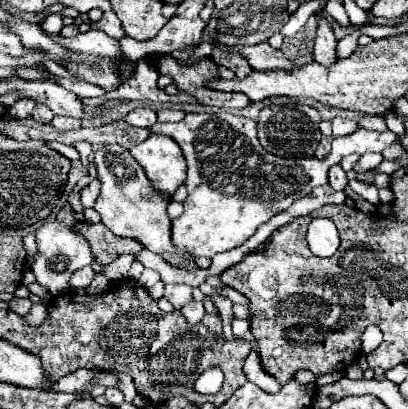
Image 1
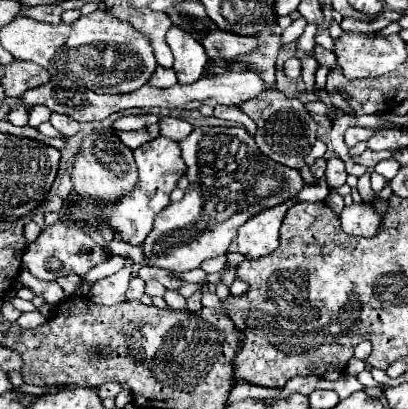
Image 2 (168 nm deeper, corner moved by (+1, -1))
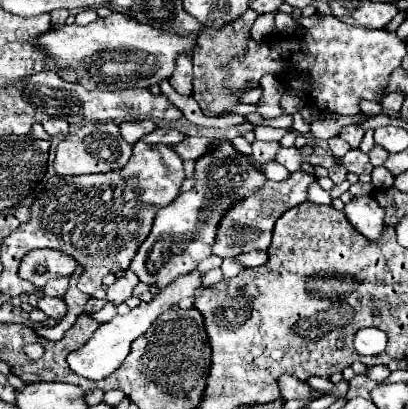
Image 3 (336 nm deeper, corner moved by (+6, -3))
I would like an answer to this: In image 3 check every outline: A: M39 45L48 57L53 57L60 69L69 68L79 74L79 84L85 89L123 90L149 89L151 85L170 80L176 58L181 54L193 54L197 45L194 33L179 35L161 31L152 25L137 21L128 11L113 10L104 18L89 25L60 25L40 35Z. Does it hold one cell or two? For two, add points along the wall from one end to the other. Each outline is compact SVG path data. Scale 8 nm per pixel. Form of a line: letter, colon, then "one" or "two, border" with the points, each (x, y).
A: one

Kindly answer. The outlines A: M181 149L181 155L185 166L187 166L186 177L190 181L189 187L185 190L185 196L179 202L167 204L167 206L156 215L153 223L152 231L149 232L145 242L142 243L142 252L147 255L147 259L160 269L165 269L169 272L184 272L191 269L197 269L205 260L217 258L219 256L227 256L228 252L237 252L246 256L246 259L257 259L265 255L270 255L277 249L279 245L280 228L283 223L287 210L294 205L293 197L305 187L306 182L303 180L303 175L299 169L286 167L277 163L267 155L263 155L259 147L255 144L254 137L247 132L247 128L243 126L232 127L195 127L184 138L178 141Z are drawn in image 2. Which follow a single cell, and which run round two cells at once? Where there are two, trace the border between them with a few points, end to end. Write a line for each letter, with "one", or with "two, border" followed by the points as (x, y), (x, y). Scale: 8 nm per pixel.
A: two, border (291, 200), (288, 199), (253, 215), (239, 228), (235, 238), (228, 247), (229, 251)

